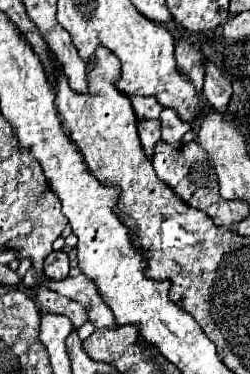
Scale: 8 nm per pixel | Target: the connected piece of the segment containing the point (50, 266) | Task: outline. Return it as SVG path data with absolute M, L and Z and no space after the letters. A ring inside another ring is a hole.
M51 251L45 259L45 267L43 267L45 275L49 279L65 279L65 275L69 275L69 259L65 251Z

